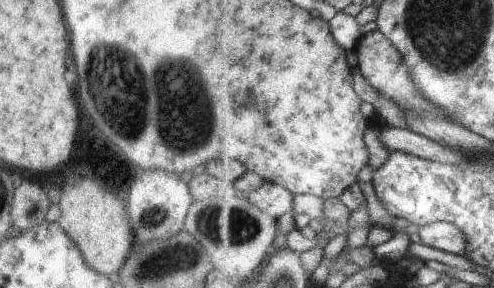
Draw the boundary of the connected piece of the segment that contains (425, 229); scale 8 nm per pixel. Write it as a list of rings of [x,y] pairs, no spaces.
[[[445,221],[433,222],[412,228],[417,231],[421,243],[445,252],[464,256],[467,240],[463,230],[453,223]]]

